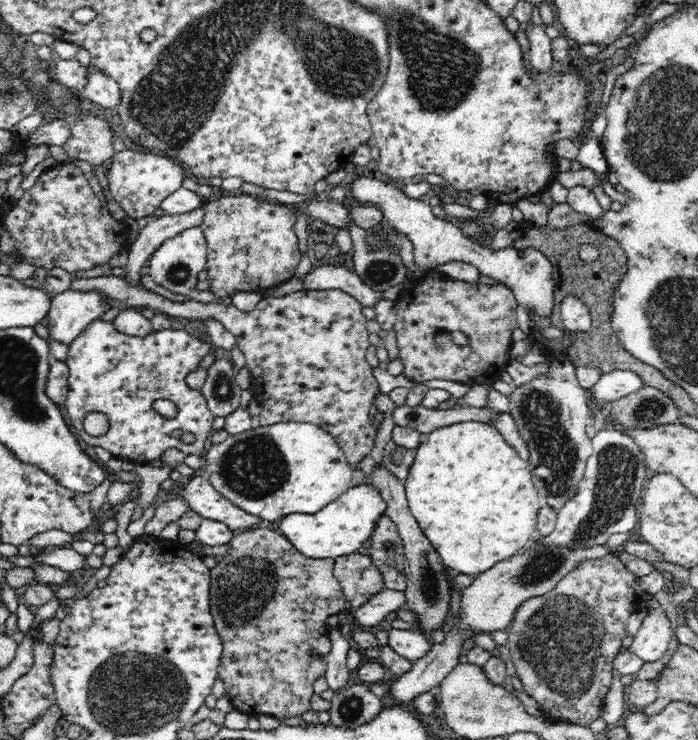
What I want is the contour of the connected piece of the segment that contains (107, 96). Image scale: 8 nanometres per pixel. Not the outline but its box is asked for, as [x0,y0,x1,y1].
[82,62,120,110]

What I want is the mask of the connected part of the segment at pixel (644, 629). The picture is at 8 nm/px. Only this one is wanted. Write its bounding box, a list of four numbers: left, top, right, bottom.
[631,608,670,662]

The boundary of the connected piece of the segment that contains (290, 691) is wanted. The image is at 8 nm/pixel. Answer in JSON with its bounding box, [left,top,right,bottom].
[210,528,346,720]

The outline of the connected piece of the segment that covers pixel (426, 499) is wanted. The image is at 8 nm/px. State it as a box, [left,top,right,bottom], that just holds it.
[405,421,544,575]

